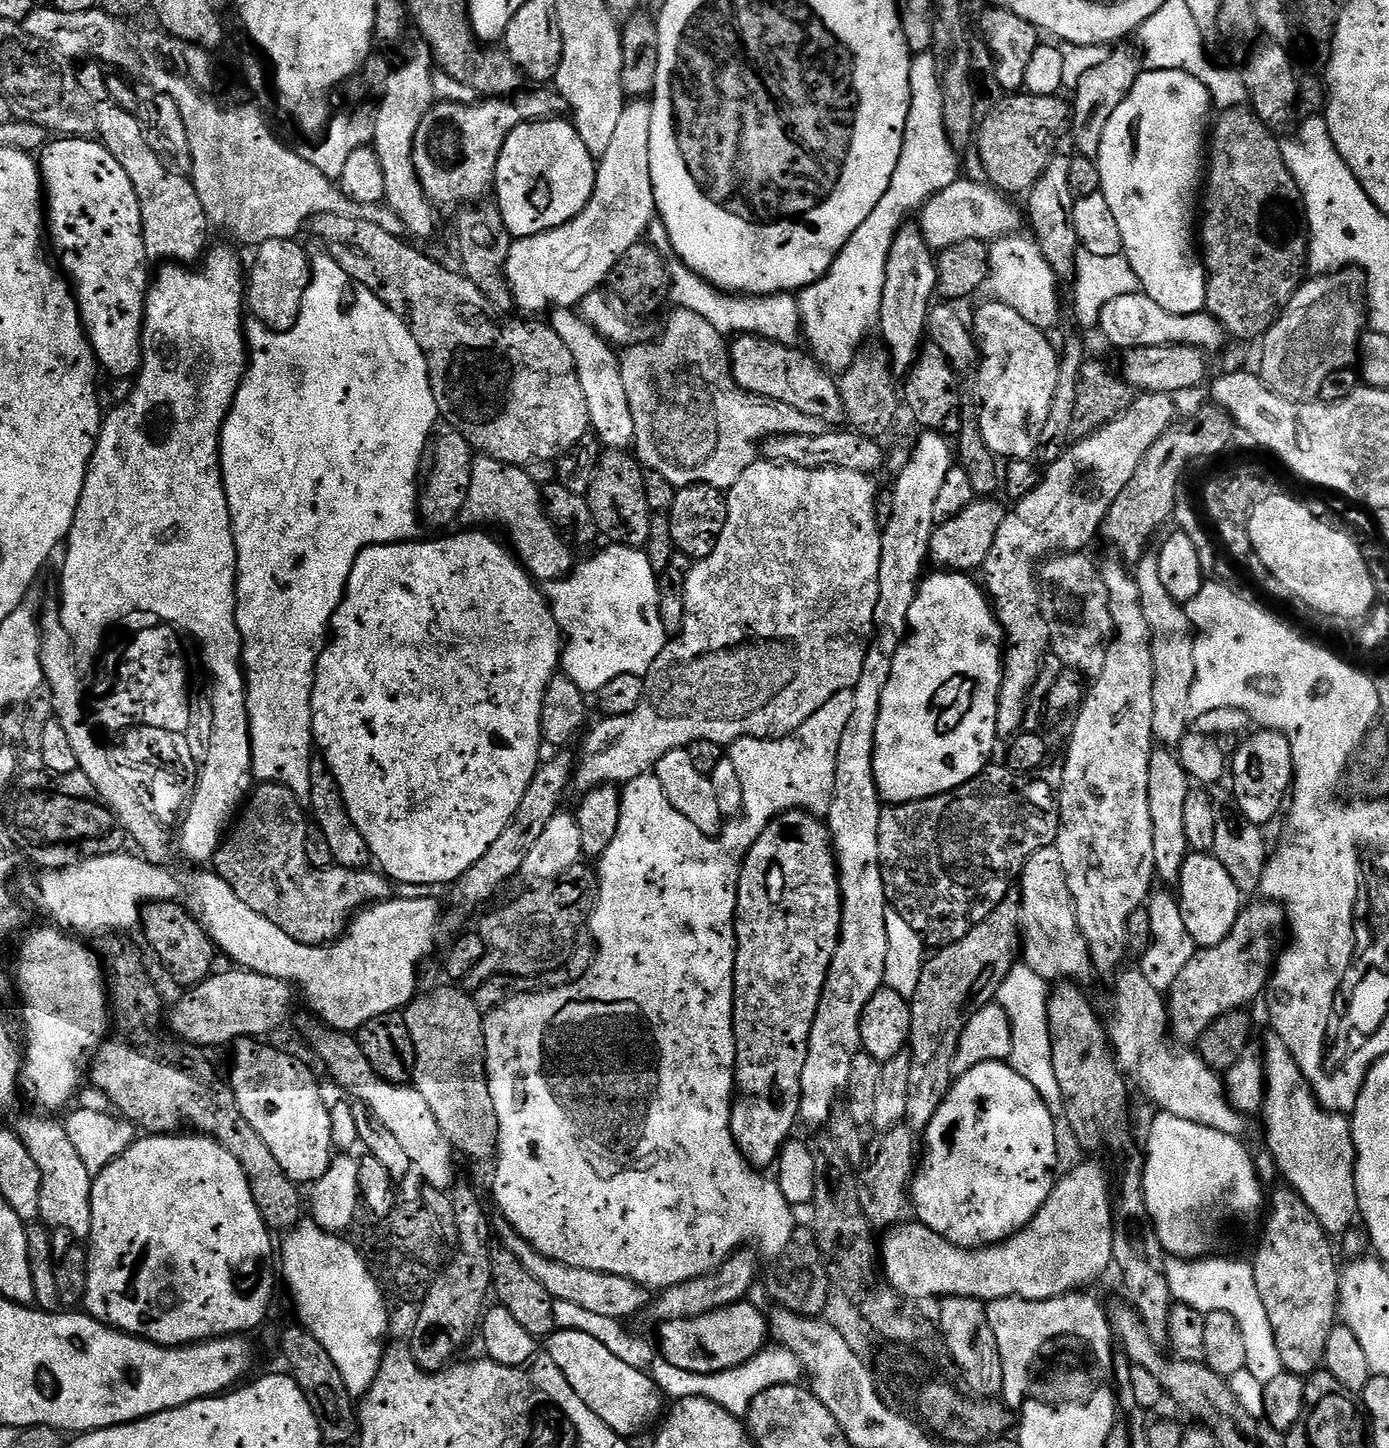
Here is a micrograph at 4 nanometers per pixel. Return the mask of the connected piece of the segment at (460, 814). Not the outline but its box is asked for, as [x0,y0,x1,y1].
[312,530,562,886]

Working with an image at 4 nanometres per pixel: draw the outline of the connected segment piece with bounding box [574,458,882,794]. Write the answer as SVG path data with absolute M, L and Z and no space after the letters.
M757 459L744 471L742 478L727 489L726 499L728 513L726 526L718 542L705 560L693 563L686 578L686 614L682 630L669 639L668 644L658 654L654 666L650 666L644 677L644 697L638 702L638 710L621 716L610 716L601 719L601 724L593 723L587 731L584 745L578 751L575 761L574 788L583 794L592 788L601 788L603 784L623 786L639 776L647 776L656 767L660 758L672 750L687 749L689 744L699 740L718 742L731 746L743 736L753 736L759 740L778 740L789 736L810 714L822 710L834 694L851 692L858 678L862 678L862 662L866 662L868 641L872 639L874 628L874 606L878 606L878 566L882 562L882 542L880 533L882 525L876 519L876 498L878 489L871 475L854 470L837 468L803 468L797 464L778 464L774 460Z

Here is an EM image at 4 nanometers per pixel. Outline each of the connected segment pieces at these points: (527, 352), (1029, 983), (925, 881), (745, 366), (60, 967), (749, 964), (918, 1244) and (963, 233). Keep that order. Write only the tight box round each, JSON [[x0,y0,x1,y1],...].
[[310,214,590,466],[998,962,1064,1114],[878,766,1060,946],[730,336,844,426],[14,927,110,1114],[730,811,840,1170],[878,1158,1116,1302],[918,178,1022,250]]

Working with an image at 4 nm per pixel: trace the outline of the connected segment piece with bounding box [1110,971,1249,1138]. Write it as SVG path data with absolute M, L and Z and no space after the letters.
M1143 971L1122 972L1115 977L1116 997L1112 1000L1112 1016L1116 1021L1110 1024L1110 1043L1121 1072L1144 1087L1145 1094L1157 1104L1155 1107L1159 1111L1174 1114L1174 1118L1182 1118L1186 1122L1198 1122L1198 1126L1206 1126L1222 1134L1243 1137L1249 1121L1230 1106L1224 1094L1221 1073L1210 1068L1199 1051L1192 1049L1191 1052L1188 1049L1191 1047L1174 1043L1165 993L1159 992Z

